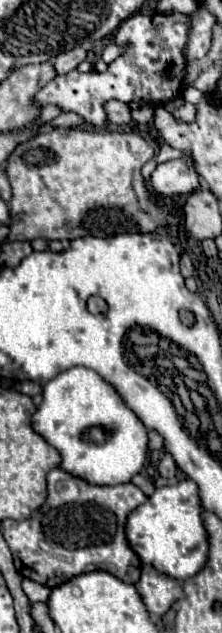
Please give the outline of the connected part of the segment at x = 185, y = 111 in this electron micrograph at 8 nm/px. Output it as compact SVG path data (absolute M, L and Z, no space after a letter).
M184 103L184 105L176 111L176 119L184 121L184 123L194 123L194 119L196 119L196 105L194 105L194 103Z

